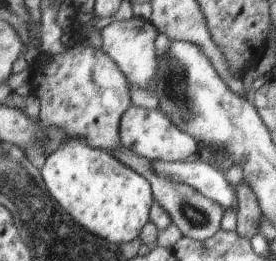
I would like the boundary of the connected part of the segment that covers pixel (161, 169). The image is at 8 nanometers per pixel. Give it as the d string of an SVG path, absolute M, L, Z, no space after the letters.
M150 160L151 171L158 178L189 185L193 190L201 193L223 207L237 208L237 197L234 188L225 180L224 174L206 161L164 162Z

